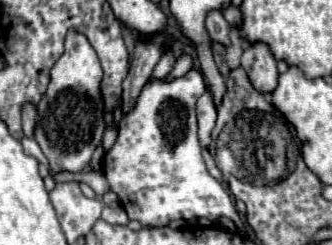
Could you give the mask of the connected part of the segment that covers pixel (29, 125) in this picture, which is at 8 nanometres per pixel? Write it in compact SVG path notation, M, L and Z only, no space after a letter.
M24 105L24 111L22 111L22 129L24 129L26 137L34 137L36 113L32 111L32 105Z

